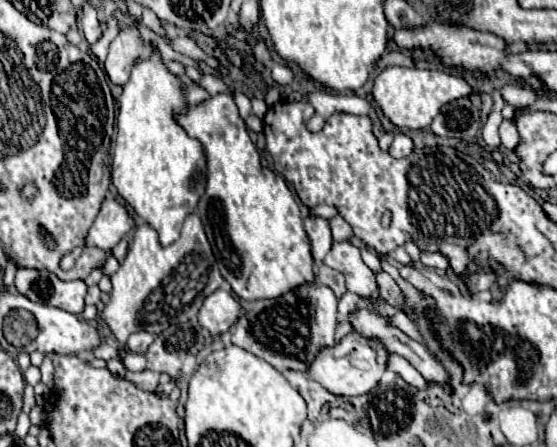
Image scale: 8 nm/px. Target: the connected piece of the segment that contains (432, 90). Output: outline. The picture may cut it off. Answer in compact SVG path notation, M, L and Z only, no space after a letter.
M389 66L377 78L373 86L373 98L381 106L383 114L399 128L423 130L429 128L439 108L451 100L473 96L473 88L463 76L455 76L443 70L421 70L421 68L401 68Z

